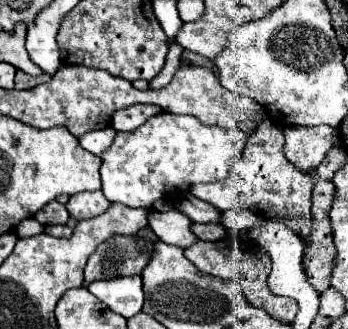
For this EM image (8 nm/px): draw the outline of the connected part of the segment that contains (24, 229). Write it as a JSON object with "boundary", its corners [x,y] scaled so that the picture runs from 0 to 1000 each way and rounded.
{"boundary":[[[78,663],[66,669],[46,693],[46,711],[55,723],[75,723],[109,714],[126,705],[126,687],[101,663]]]}

